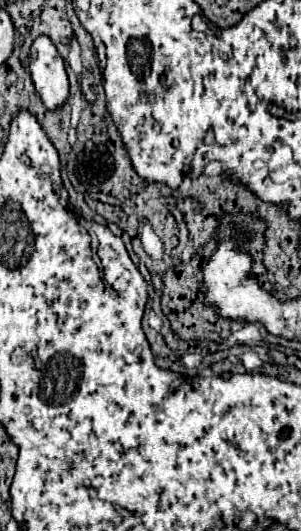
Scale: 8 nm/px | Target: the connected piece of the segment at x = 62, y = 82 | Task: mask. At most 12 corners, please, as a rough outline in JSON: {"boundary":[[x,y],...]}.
{"boundary":[[48,36],[30,48],[30,76],[48,110],[68,98],[64,60]]}

